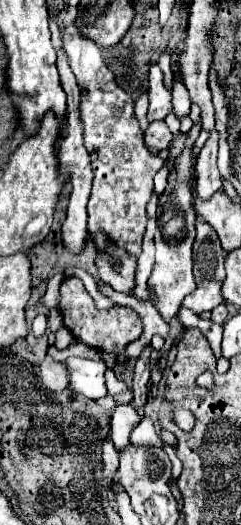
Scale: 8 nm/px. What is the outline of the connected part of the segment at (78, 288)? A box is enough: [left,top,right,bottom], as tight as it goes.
[59,277,143,381]

